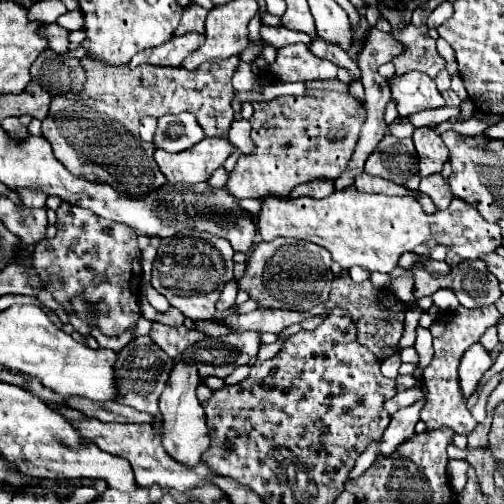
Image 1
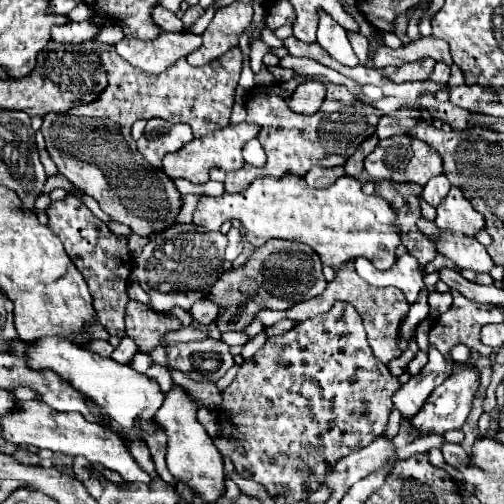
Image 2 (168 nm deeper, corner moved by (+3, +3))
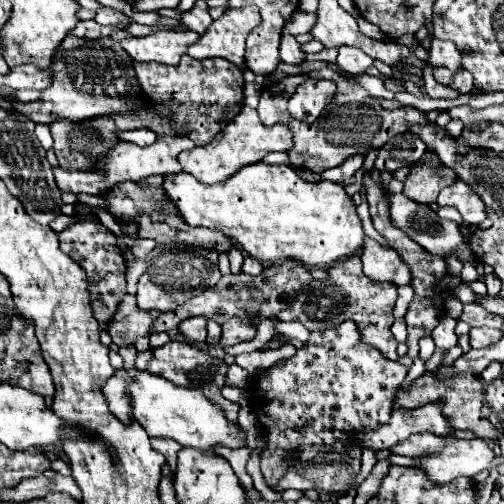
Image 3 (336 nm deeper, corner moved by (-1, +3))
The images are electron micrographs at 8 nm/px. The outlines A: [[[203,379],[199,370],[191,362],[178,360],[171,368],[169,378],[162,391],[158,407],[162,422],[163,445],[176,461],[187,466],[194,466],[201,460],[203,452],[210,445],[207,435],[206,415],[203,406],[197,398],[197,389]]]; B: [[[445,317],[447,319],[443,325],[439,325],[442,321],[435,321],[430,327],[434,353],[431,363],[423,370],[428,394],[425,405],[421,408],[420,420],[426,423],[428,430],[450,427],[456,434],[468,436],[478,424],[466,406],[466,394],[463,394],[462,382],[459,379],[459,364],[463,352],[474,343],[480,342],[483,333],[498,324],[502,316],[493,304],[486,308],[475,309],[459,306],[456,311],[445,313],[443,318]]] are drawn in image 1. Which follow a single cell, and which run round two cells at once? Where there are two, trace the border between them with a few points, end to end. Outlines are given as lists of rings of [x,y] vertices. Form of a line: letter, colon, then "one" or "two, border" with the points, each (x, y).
A: one
B: one

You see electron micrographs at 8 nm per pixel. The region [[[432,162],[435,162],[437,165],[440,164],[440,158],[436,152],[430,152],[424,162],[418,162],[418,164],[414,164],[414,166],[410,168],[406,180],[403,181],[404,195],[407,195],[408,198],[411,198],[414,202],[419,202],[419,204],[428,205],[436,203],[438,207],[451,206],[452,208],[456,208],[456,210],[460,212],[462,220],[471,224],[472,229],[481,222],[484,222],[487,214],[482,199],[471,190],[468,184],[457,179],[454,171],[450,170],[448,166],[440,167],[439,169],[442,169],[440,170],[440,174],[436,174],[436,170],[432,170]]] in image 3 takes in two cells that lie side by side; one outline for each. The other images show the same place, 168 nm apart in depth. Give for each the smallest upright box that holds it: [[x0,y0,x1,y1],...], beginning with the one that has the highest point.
[[403,152,457,204],[436,179,487,229]]

